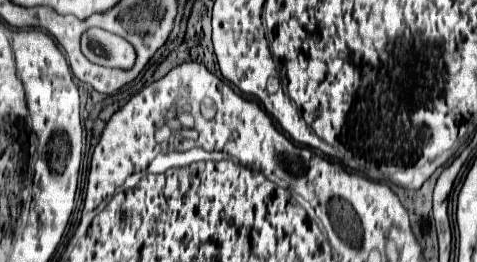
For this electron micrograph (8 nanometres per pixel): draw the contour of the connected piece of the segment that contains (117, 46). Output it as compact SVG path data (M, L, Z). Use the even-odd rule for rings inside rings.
M96 27L82 35L82 53L92 63L118 69L130 69L136 59L134 47L126 39Z

